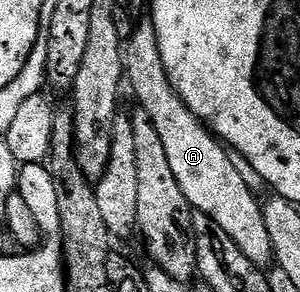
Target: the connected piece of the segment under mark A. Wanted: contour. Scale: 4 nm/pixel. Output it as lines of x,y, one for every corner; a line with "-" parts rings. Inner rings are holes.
151,18
144,20
132,31
132,36
125,38
120,53
126,72
126,83
132,86
136,94
139,110
150,117
150,125
158,133
170,160
170,170
192,206
193,211
201,211
210,217
242,249
242,253
264,269
273,262
274,256
270,245
270,235
266,233
264,211
258,196
246,187
241,175
234,169
226,157
225,146
215,135
201,123
194,113
178,97
178,93
170,85
170,77
166,77
166,65
162,65
162,53
158,53
158,41
154,33
-
267,263
269,263
267,265

